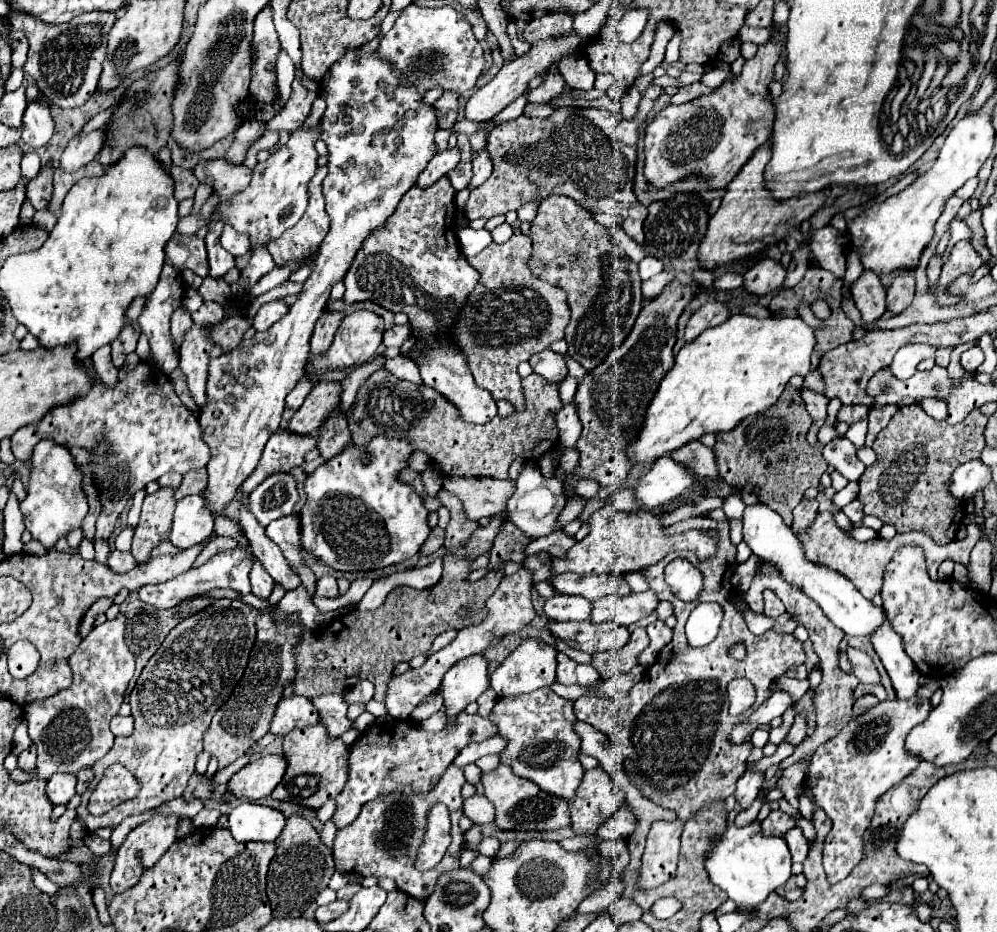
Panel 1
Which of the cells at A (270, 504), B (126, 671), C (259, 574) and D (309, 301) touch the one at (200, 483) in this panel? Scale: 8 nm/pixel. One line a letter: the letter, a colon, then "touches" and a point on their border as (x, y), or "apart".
A: apart
B: apart
C: apart
D: touches (207, 479)

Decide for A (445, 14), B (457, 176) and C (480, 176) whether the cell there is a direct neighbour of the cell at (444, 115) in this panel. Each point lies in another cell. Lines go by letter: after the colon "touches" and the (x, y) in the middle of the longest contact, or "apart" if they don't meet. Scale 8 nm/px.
A: touches (452, 91)
B: apart
C: apart

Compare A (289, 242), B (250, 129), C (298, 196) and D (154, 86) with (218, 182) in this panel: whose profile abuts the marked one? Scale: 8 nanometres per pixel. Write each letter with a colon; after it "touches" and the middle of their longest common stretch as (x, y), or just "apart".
A: apart
B: touches (232, 160)
C: touches (242, 190)
D: touches (206, 160)

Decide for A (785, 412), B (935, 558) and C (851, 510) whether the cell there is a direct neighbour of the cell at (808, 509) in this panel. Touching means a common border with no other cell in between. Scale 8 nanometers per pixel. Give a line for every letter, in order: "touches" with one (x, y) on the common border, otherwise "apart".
A: touches (792, 511)
B: touches (809, 527)
C: apart

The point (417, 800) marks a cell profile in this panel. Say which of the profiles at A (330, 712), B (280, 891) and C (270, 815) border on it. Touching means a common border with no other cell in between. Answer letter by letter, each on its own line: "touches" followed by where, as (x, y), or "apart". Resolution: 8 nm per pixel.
A: apart
B: touches (333, 857)
C: apart

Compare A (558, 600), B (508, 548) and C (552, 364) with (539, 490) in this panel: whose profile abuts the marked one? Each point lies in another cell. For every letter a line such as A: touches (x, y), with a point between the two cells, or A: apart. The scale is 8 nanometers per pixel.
A: apart
B: touches (519, 529)
C: apart

